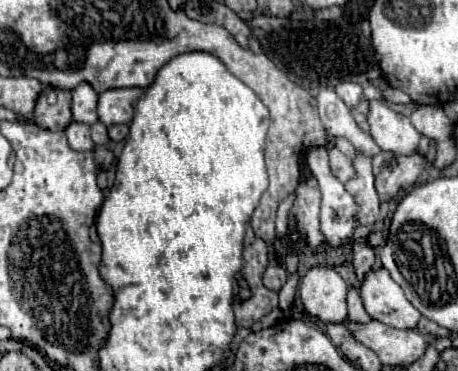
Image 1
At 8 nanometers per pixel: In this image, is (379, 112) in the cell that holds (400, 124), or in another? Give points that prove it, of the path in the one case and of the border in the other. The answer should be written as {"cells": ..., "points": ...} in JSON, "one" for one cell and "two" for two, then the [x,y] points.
{"cells":"one","points":[[390,118]]}

